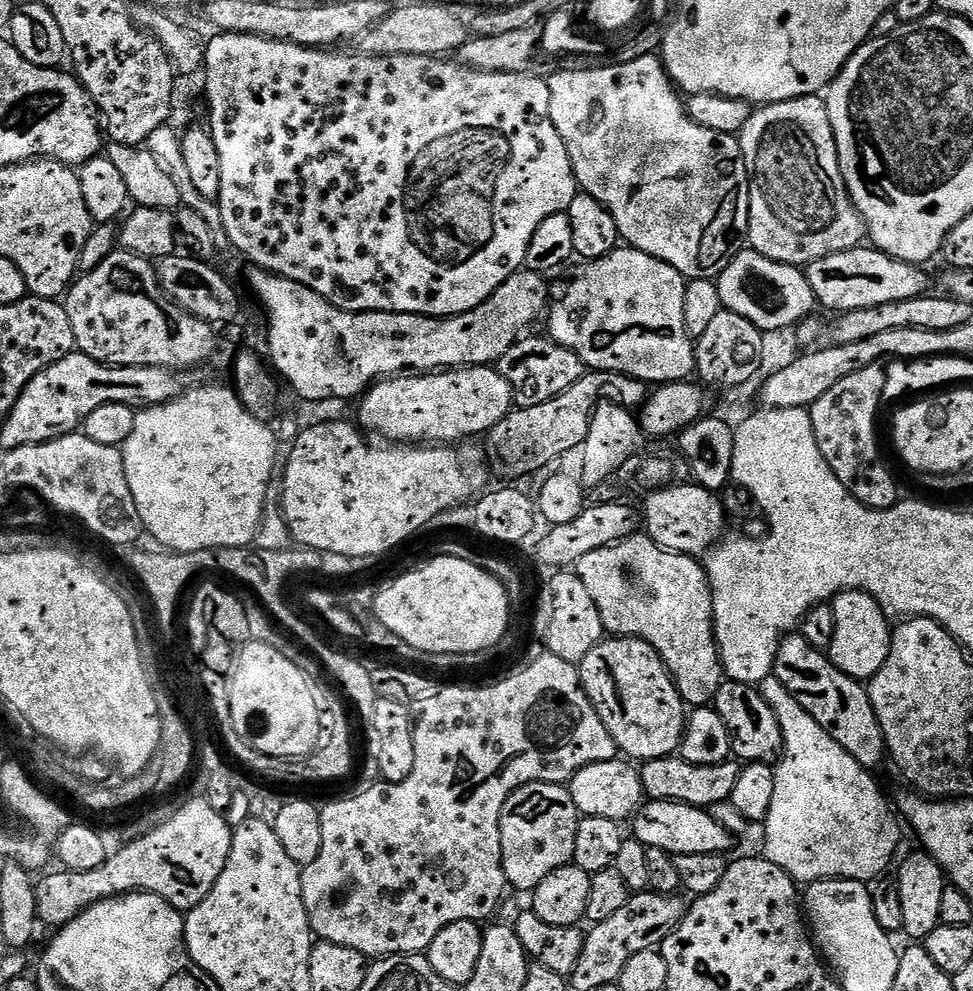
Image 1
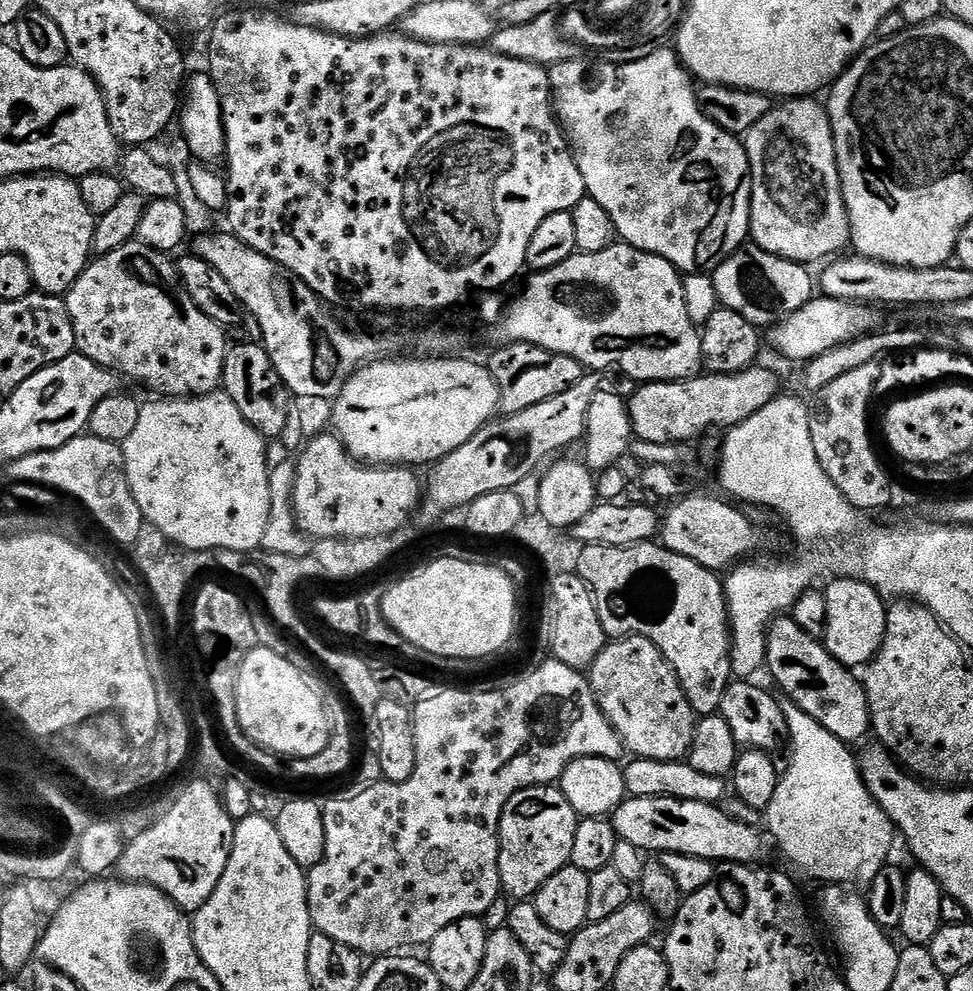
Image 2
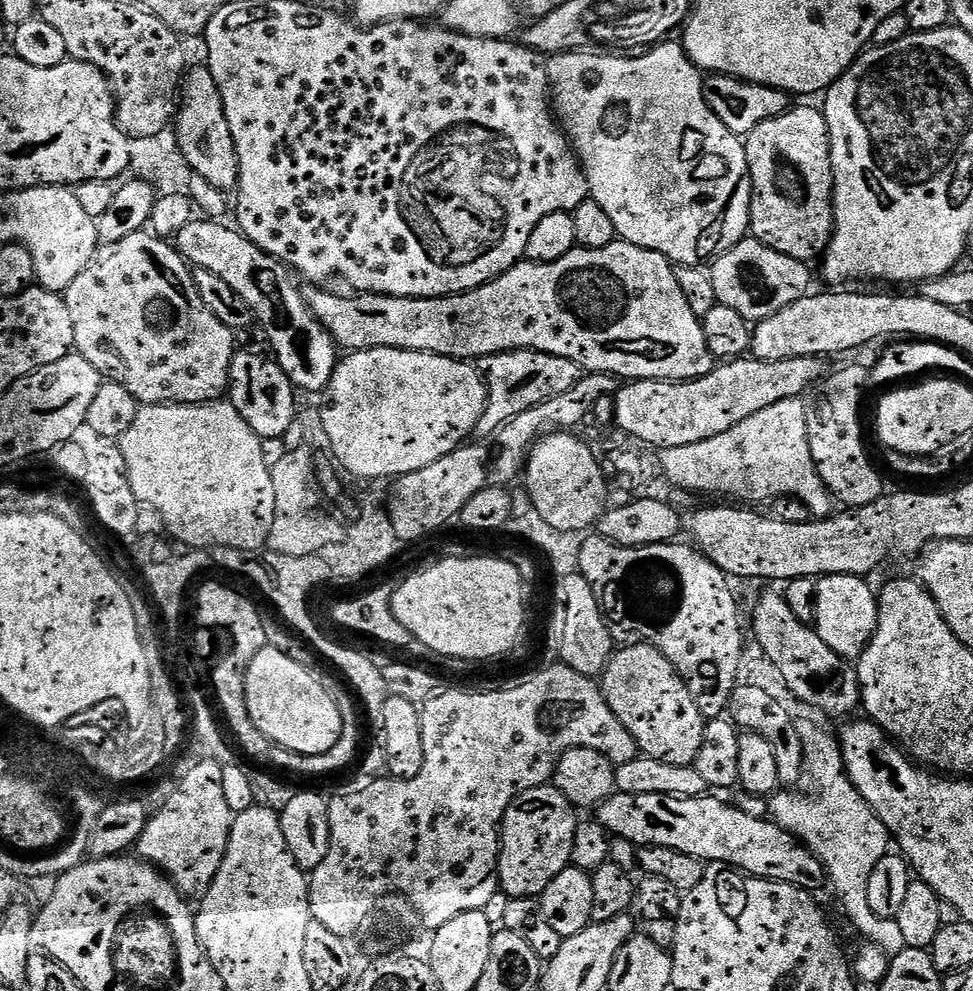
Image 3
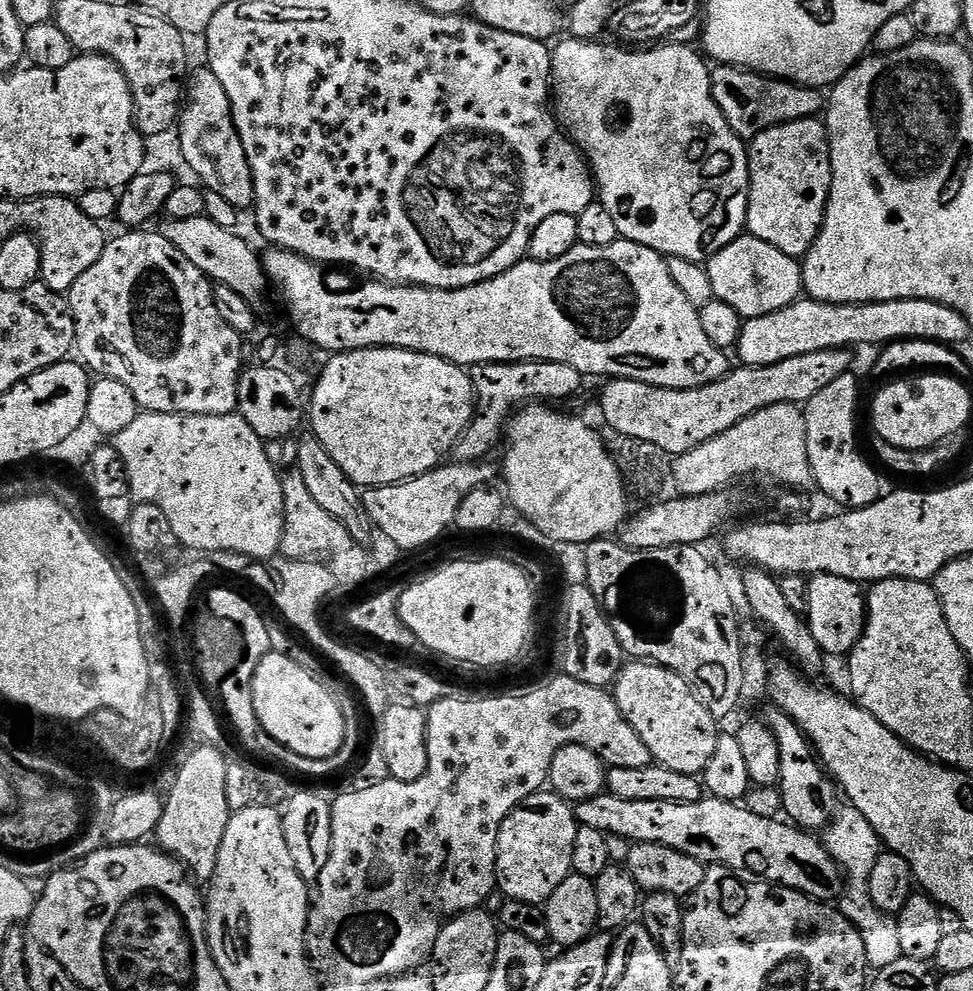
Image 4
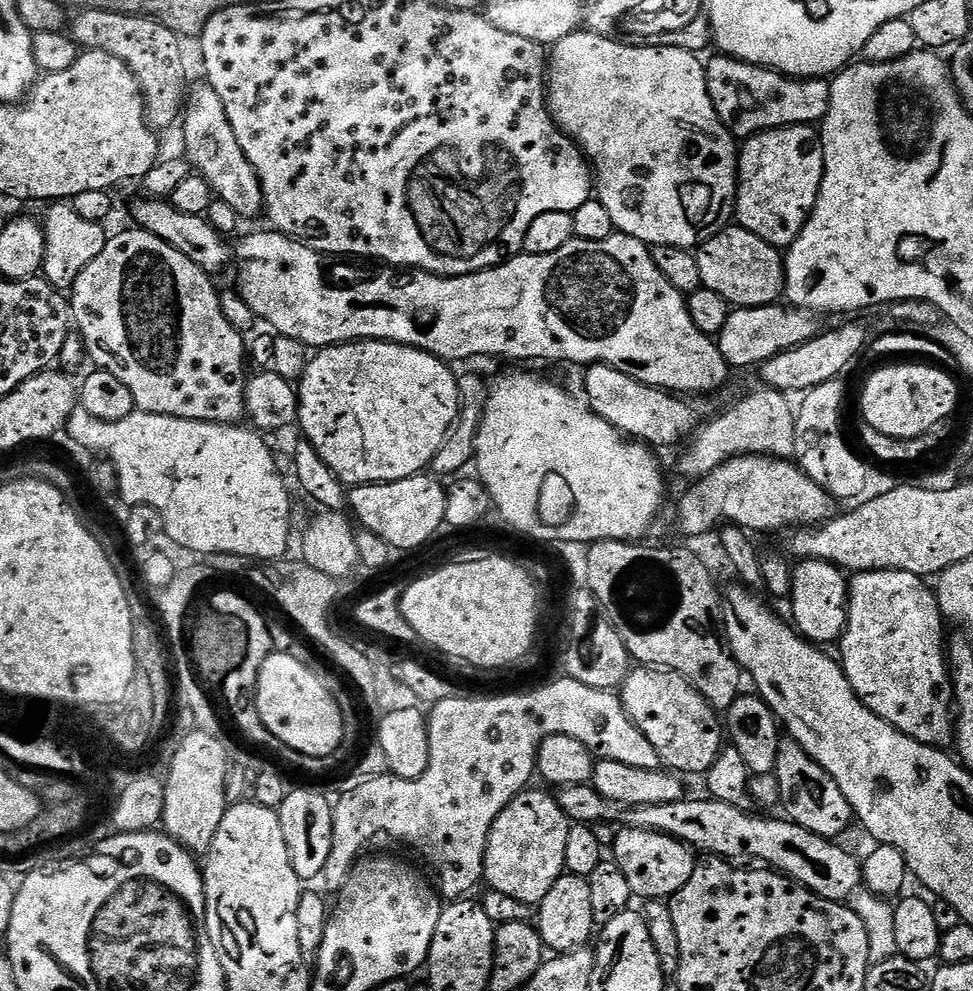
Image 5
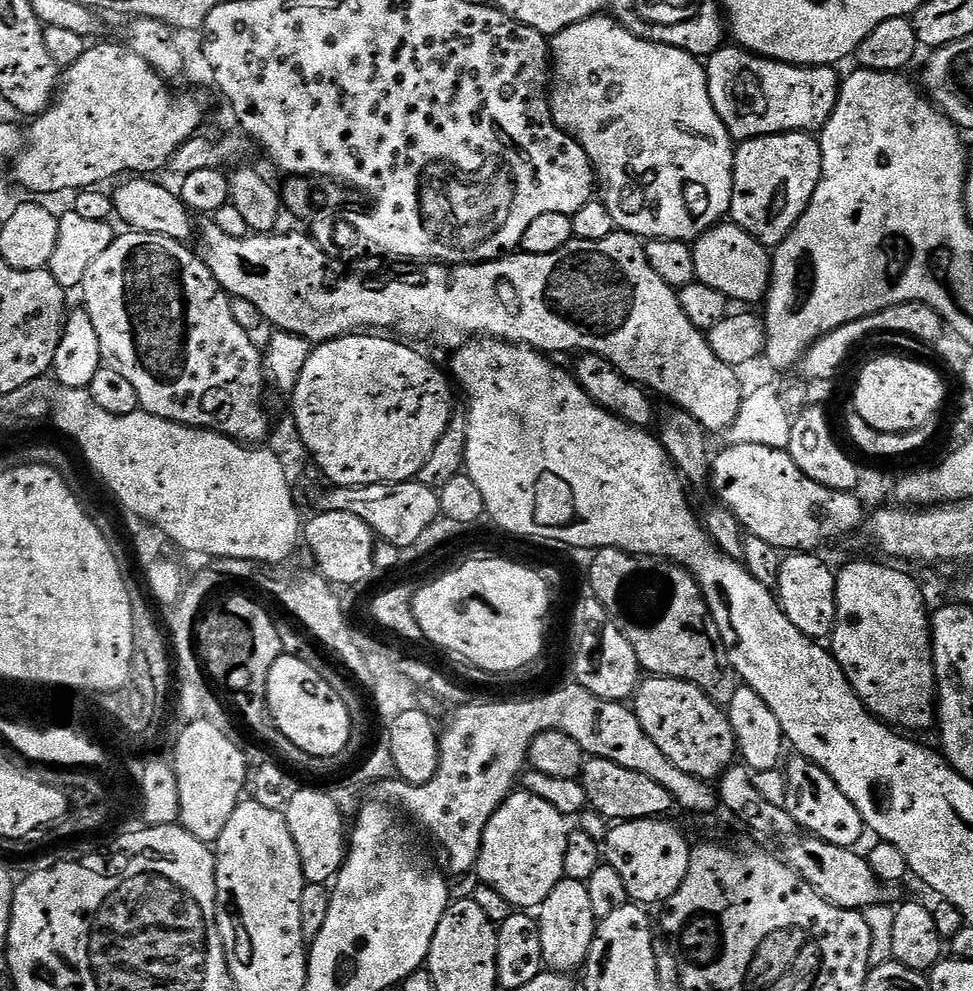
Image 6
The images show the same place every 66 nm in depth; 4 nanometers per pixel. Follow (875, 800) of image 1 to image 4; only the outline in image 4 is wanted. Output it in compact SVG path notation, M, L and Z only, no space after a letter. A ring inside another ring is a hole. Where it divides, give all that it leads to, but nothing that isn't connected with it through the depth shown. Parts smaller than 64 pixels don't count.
M853 806L841 807L832 817L824 834L825 836L822 836L824 847L842 865L846 880L848 876L848 893L838 901L838 907L844 915L849 916L856 923L856 928L862 934L862 942L866 942L866 958L869 965L879 970L890 966L890 962L898 962L898 958L904 955L898 934L898 919L895 915L883 912L878 906L874 906L868 889L870 870L874 870L874 862L882 851L880 836L863 813Z

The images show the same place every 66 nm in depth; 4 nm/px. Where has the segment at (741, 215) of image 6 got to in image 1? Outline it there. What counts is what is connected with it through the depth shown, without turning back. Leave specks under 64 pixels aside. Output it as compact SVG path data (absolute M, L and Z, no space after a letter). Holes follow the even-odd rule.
M819 95L757 107L738 134L738 139L752 182L747 238L751 251L774 262L807 266L818 258L861 247L866 236L864 220L854 206L842 178L828 105Z

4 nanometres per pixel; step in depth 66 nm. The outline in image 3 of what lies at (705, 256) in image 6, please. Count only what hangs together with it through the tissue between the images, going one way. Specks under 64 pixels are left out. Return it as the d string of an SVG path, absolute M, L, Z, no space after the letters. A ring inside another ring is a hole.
M755 238L739 240L730 250L726 250L726 254L716 257L710 264L717 301L730 306L730 310L738 310L738 314L742 314L742 318L749 322L770 318L809 295L808 283L812 276L808 268L805 261L778 254L778 250Z

